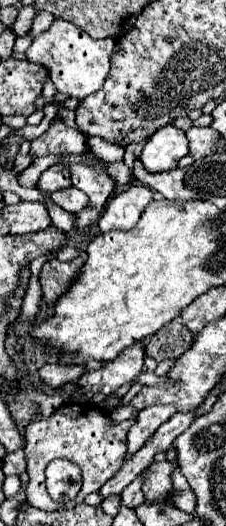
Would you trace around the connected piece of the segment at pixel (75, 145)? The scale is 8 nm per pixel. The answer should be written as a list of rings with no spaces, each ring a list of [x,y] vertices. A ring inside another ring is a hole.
[[[58,121],[58,123],[52,123],[42,137],[32,141],[30,151],[34,157],[66,155],[66,153],[80,155],[80,153],[88,151],[84,141],[86,141],[86,137],[82,133],[68,133],[68,125]]]

